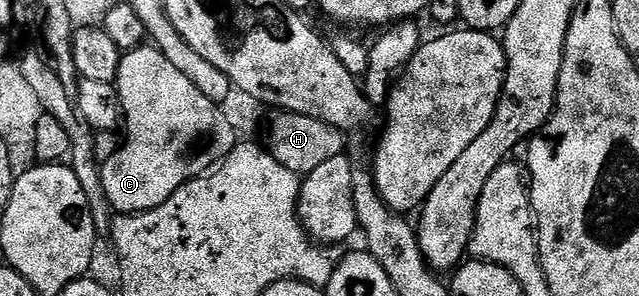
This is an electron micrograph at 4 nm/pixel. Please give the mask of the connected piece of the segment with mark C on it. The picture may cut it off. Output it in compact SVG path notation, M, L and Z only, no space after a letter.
M139 45L125 52L114 84L121 98L123 137L117 153L101 166L101 172L104 192L117 214L138 214L158 208L176 189L222 162L238 142L219 104L210 101L153 45Z

